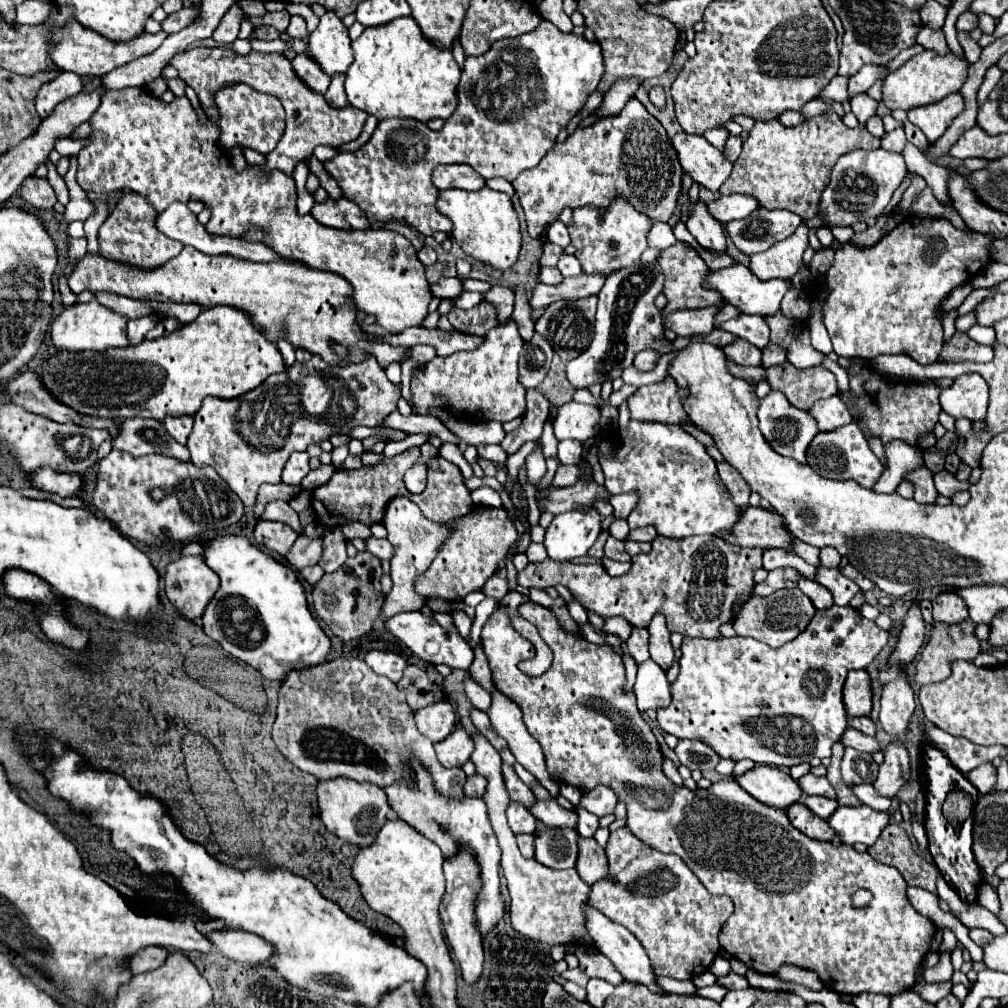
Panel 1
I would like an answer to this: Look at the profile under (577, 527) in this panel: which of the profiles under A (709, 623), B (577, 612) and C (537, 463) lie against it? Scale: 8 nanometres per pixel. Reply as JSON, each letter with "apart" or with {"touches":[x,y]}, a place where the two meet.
{"A":{"touches":[559,561]},"B":"apart","C":"apart"}

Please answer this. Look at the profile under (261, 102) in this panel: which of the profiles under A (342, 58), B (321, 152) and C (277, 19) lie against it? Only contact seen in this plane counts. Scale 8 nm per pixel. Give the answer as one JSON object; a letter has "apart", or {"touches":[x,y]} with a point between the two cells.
{"A":"apart","B":"apart","C":"apart"}

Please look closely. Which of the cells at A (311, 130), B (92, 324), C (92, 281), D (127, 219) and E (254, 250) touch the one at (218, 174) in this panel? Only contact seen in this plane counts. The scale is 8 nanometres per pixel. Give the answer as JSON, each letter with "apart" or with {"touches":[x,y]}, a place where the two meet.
{"A":{"touches":[273,172]},"B":"apart","C":{"touches":[338,275]},"D":{"touches":[148,200]},"E":{"touches":[280,253]}}

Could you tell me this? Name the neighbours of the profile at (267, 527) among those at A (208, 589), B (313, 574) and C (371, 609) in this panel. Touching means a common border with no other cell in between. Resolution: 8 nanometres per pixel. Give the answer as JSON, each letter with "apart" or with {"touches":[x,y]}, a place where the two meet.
{"A":"apart","B":"apart","C":"apart"}

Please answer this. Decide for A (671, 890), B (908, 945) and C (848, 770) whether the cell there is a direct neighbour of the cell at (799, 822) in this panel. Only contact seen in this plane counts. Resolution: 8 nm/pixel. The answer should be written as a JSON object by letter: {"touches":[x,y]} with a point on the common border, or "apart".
{"A":"apart","B":{"touches":[804,833]},"C":"apart"}

